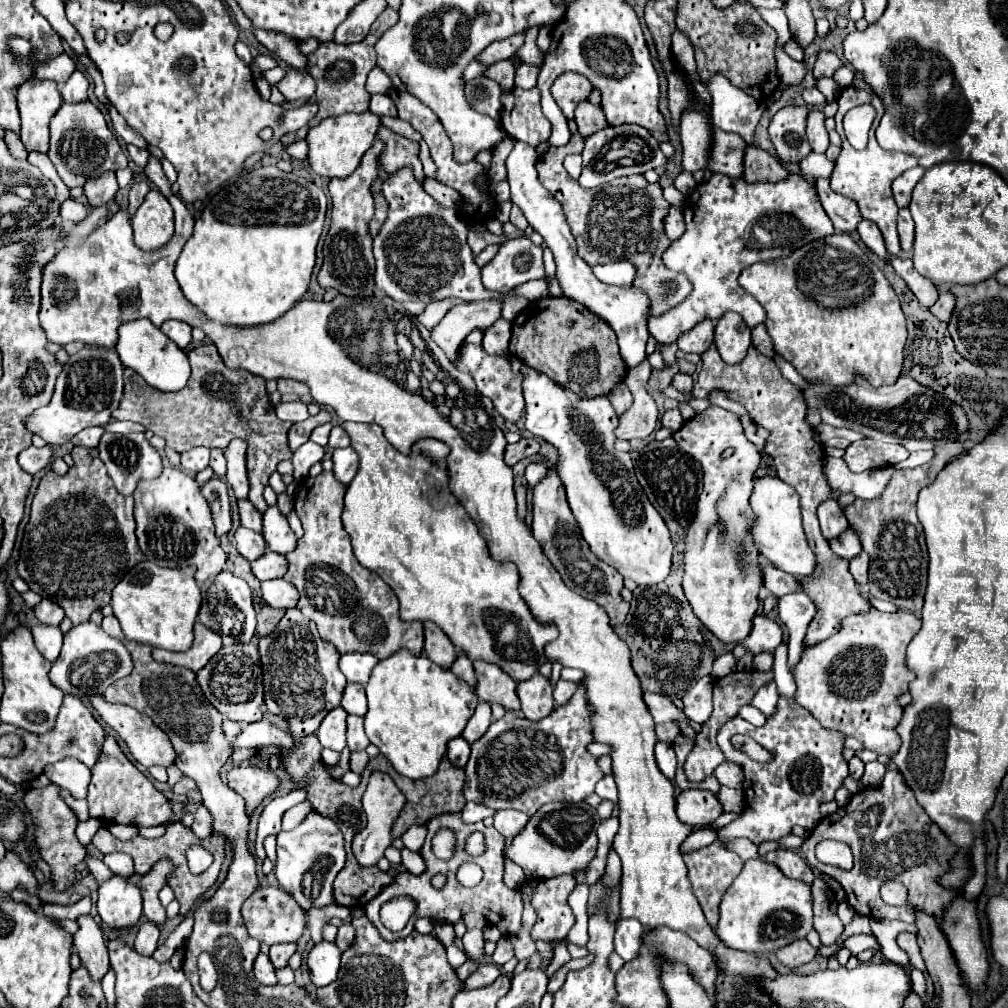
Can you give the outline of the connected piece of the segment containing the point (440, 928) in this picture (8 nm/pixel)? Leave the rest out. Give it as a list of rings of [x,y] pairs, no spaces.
[[[437,922],[435,924],[435,936],[441,940],[443,946],[449,946],[453,944],[453,938],[455,938],[455,932],[453,932],[453,924],[443,924],[443,922]]]

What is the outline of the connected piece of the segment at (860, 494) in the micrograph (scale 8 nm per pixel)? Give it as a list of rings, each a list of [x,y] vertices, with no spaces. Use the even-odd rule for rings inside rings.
[[[827,458],[825,460],[825,476],[829,482],[829,488],[839,494],[853,494],[861,500],[875,500],[883,494],[887,488],[891,476],[895,474],[895,468],[877,468],[867,470],[861,474],[855,474],[847,468],[847,464],[841,458]]]

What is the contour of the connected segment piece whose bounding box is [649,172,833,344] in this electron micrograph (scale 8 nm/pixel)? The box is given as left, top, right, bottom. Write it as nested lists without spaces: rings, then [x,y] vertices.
[[[793,172],[787,180],[755,184],[743,178],[713,174],[711,180],[699,184],[693,194],[685,198],[683,214],[687,230],[663,252],[663,264],[669,270],[687,274],[693,290],[675,308],[649,318],[649,332],[663,344],[675,342],[683,332],[705,318],[719,320],[729,310],[741,314],[749,328],[765,322],[761,304],[739,288],[739,272],[755,262],[787,256],[809,240],[833,234],[833,224],[823,212],[813,184],[805,176]]]

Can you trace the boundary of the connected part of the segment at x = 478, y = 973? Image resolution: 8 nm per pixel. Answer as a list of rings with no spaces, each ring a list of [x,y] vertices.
[[[481,964],[467,980],[463,980],[463,990],[473,990],[479,986],[491,984],[499,976],[499,968],[495,964]]]

